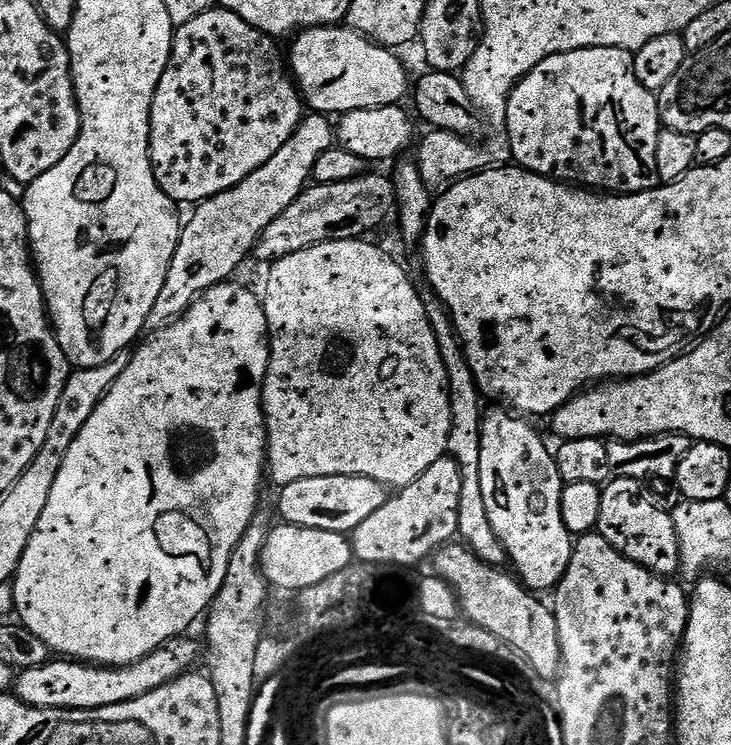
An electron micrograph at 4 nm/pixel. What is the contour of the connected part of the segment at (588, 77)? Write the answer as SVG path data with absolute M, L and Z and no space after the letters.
M583 48L573 52L554 54L542 62L538 62L538 66L534 66L534 70L530 70L530 74L523 76L508 96L503 127L508 128L506 143L511 159L519 167L539 176L545 176L547 180L563 182L569 186L583 186L585 189L599 190L604 194L631 194L634 192L648 192L651 188L659 188L661 183L658 178L658 157L654 153L658 151L658 134L662 127L660 105L657 93L646 90L646 86L642 86L642 82L638 82L638 78L634 74L632 57L633 53L617 48Z

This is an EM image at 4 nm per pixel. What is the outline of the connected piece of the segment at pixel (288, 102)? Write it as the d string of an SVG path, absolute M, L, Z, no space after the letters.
M219 6L209 8L208 11L198 14L198 18L190 18L190 22L179 25L175 29L172 37L172 56L168 60L166 70L158 82L152 99L148 153L152 156L152 172L156 175L158 186L177 205L195 206L204 200L214 198L214 194L222 194L226 190L238 186L238 182L242 182L247 176L254 174L254 170L258 170L258 166L270 162L270 158L274 158L274 154L278 154L278 150L282 150L282 146L286 146L286 142L290 142L294 130L305 115L306 108L302 103L302 97L296 87L289 65L286 63L285 53L283 56L276 44L279 43L273 37L259 32L257 28L250 26L250 22L238 18L238 14Z

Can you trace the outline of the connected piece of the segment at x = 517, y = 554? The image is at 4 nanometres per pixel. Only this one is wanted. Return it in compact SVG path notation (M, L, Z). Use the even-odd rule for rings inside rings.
M503 407L500 408L494 409L493 412L491 409L485 415L482 426L480 469L482 470L482 498L486 501L486 514L490 514L490 526L494 526L494 534L498 534L502 546L508 550L511 567L520 583L533 594L551 593L570 566L574 543L572 533L566 530L566 522L562 522L562 510L560 509L565 482L558 474L553 449L551 447L548 449L544 445L543 438L528 425L531 423Z

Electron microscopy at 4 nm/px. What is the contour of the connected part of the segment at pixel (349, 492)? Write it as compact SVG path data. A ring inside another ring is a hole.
M323 476L322 478L302 478L298 482L290 482L279 489L280 517L286 524L306 526L314 530L330 530L351 534L374 510L380 509L386 499L386 489L382 482L374 482L369 476Z

